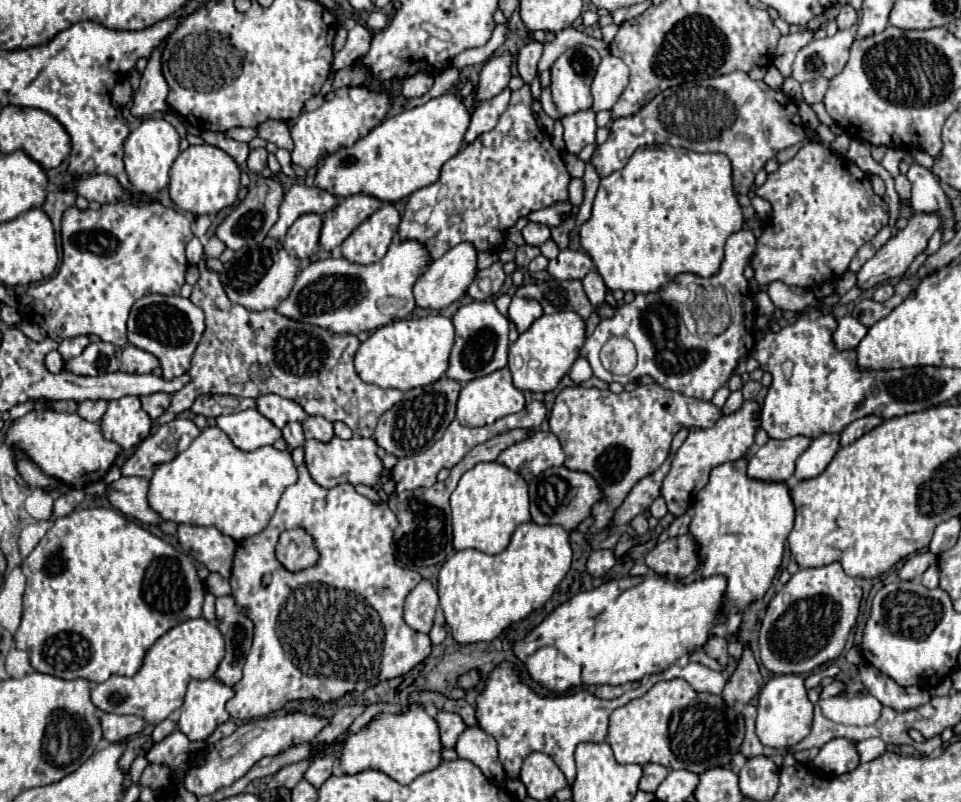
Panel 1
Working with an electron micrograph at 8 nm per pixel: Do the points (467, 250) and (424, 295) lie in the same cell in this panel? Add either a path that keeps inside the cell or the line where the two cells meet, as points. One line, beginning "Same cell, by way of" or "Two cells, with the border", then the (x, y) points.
Same cell, by way of (430, 297)

